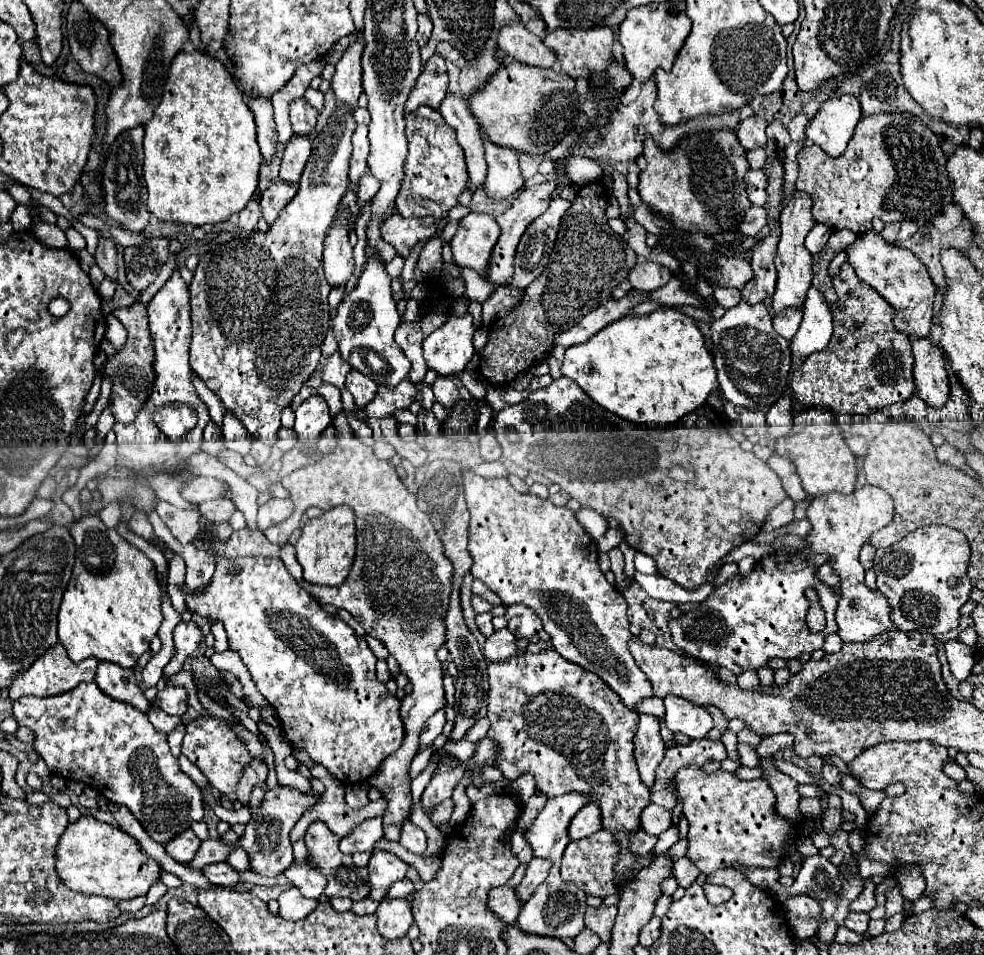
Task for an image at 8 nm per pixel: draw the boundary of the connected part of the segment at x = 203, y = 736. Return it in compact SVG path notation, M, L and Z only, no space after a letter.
M200 716L188 722L186 736L182 742L182 754L200 768L200 772L206 776L210 786L218 788L226 796L236 794L236 786L238 786L238 780L242 778L242 770L252 760L244 740L240 740L238 734L232 730L232 724L234 722L228 722L216 716Z

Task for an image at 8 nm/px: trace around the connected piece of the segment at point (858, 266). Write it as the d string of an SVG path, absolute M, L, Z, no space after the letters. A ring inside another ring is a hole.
M868 230L860 236L856 236L854 244L844 248L846 252L846 262L852 266L856 276L870 284L890 306L894 306L896 316L894 316L894 326L908 334L910 338L924 338L930 332L932 318L934 318L934 296L936 296L936 286L930 280L930 274L926 266L914 256L912 250L890 244L878 234L876 230Z

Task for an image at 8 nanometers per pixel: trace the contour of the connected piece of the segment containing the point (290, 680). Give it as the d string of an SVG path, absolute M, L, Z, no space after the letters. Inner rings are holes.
M214 556L216 560L216 572L210 580L210 584L202 590L190 590L186 586L182 586L184 594L186 594L186 604L188 608L194 612L194 614L200 614L202 618L208 618L210 622L222 622L224 624L224 630L228 634L228 648L238 652L242 662L246 664L258 692L272 704L272 708L276 710L278 718L280 718L280 724L282 724L282 730L284 734L290 738L292 746L294 748L304 748L310 758L318 764L322 764L332 776L336 776L342 784L352 784L352 782L358 782L358 780L366 780L370 778L378 766L390 756L394 754L400 746L402 746L402 740L404 740L404 722L400 718L400 698L396 698L396 694L390 694L386 690L386 686L382 682L378 682L376 678L376 656L372 654L372 650L368 648L366 640L360 638L340 616L330 616L326 614L320 604L306 592L300 588L300 584L290 576L290 572L286 570L286 566L282 564L280 558L270 558L270 556L244 556L244 558L226 558L226 556ZM238 566L240 572L238 574L230 574L228 570Z

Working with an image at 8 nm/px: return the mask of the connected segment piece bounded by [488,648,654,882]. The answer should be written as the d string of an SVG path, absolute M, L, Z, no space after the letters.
M552 648L542 652L518 652L504 662L488 664L490 690L488 690L488 718L490 728L488 738L498 744L498 756L494 768L498 768L506 780L514 782L522 774L532 774L536 780L536 790L546 798L556 798L568 792L580 792L590 796L600 808L602 828L614 834L620 844L620 858L614 864L614 874L618 882L630 882L642 868L654 862L654 854L634 856L630 852L630 834L640 830L640 814L650 804L650 790L640 780L634 762L634 734L638 728L638 714L630 712L620 704L618 694L598 678L594 672L570 664L570 660L558 656Z

